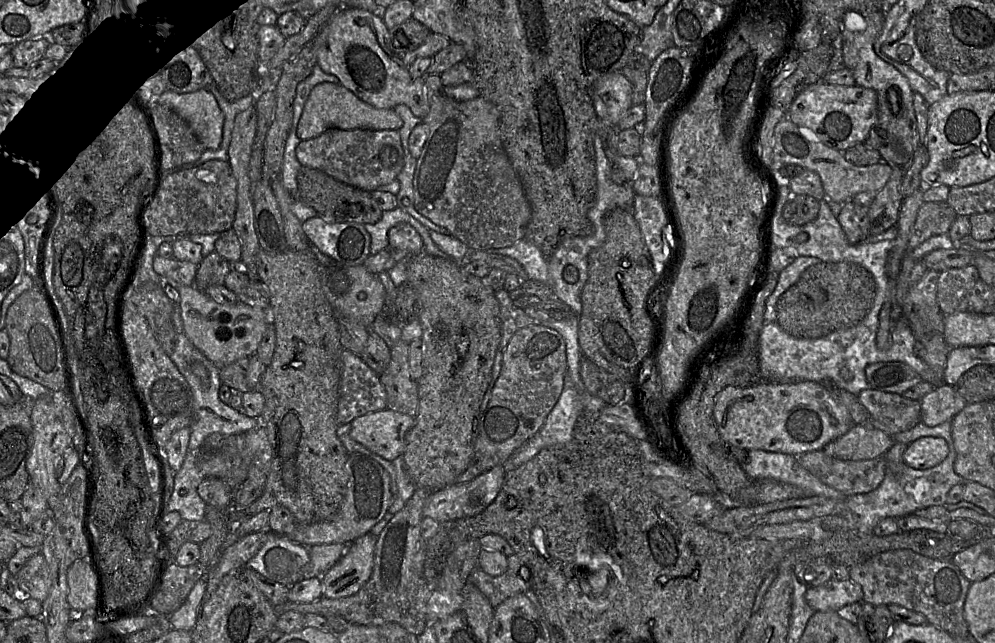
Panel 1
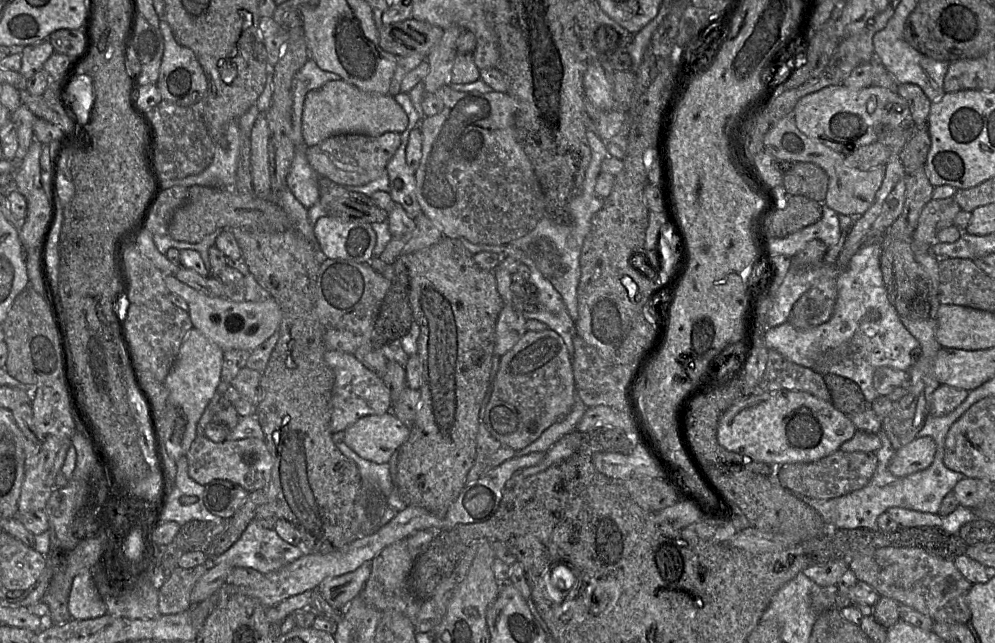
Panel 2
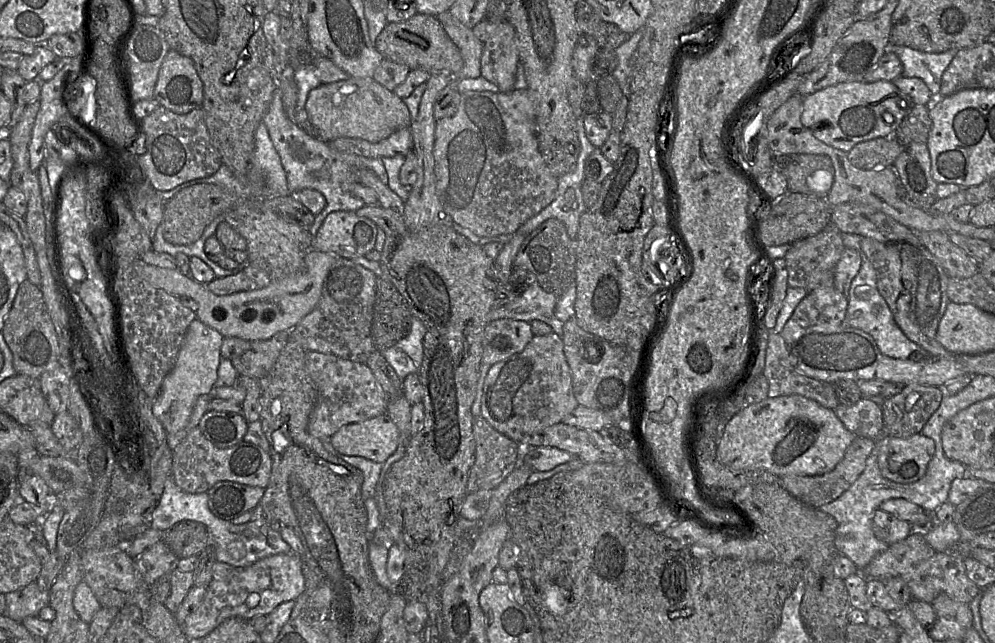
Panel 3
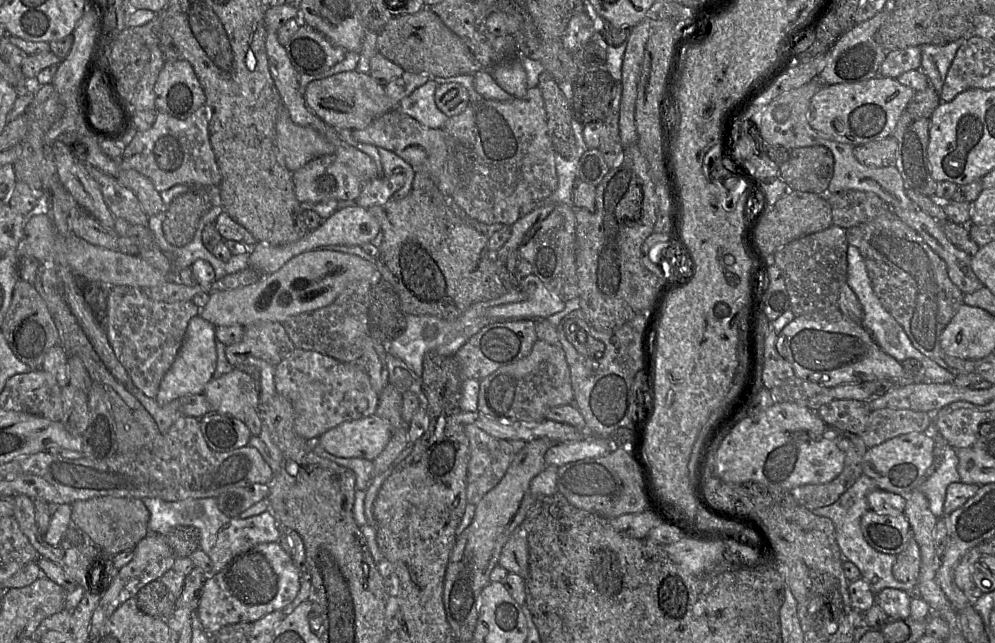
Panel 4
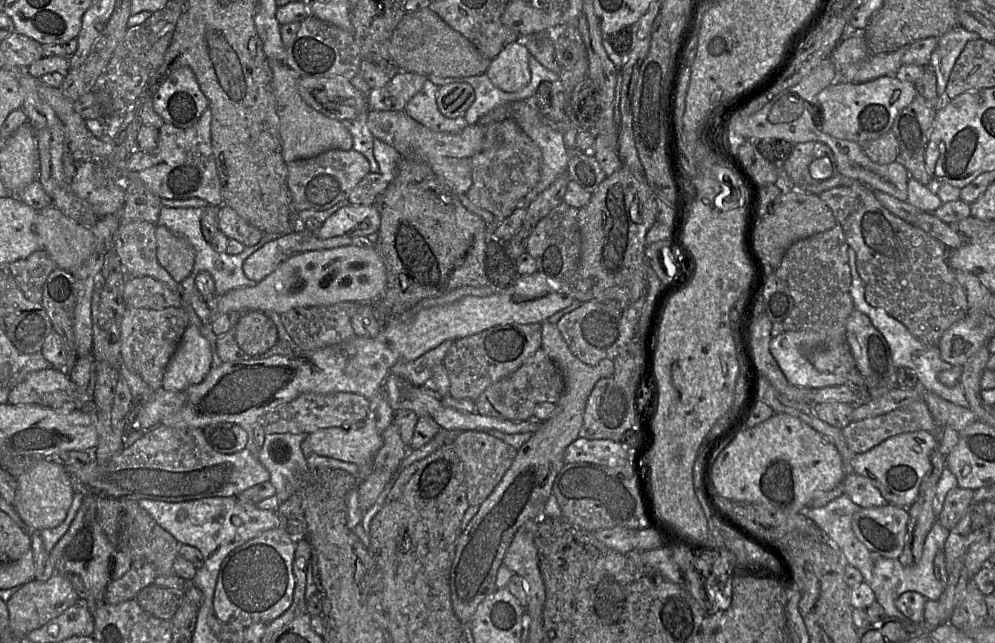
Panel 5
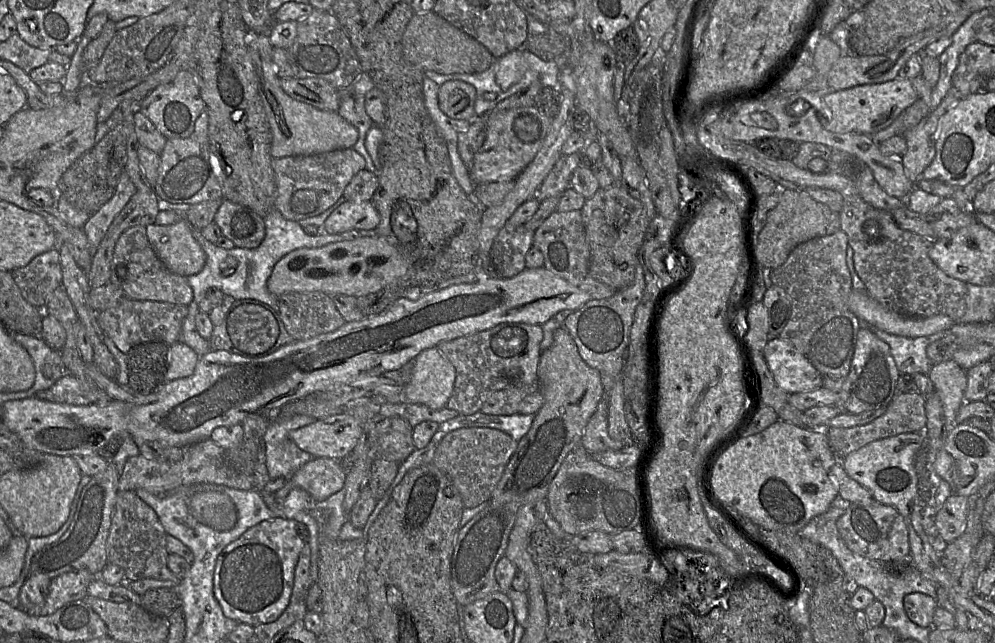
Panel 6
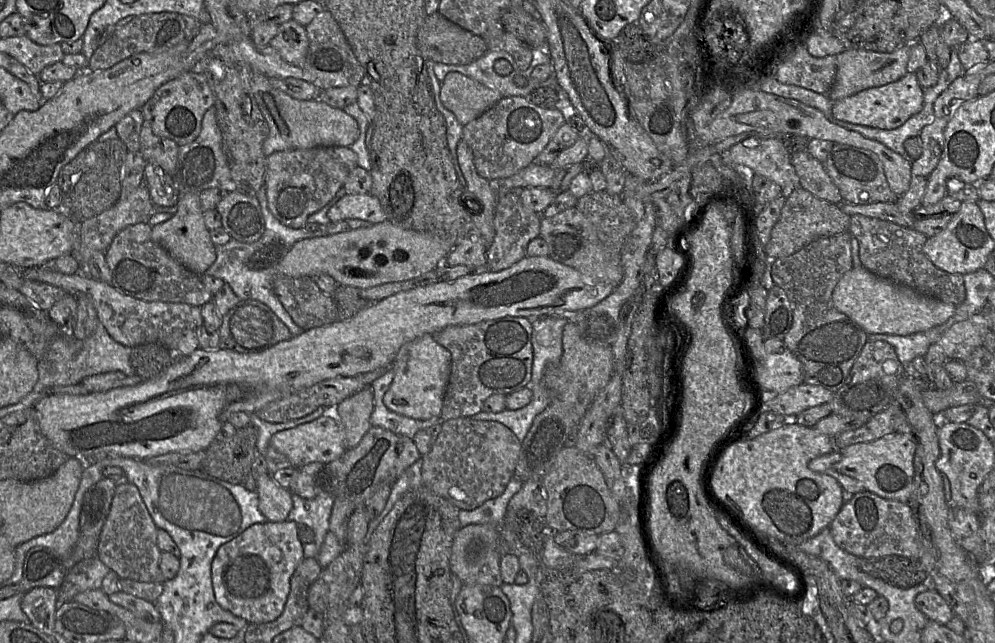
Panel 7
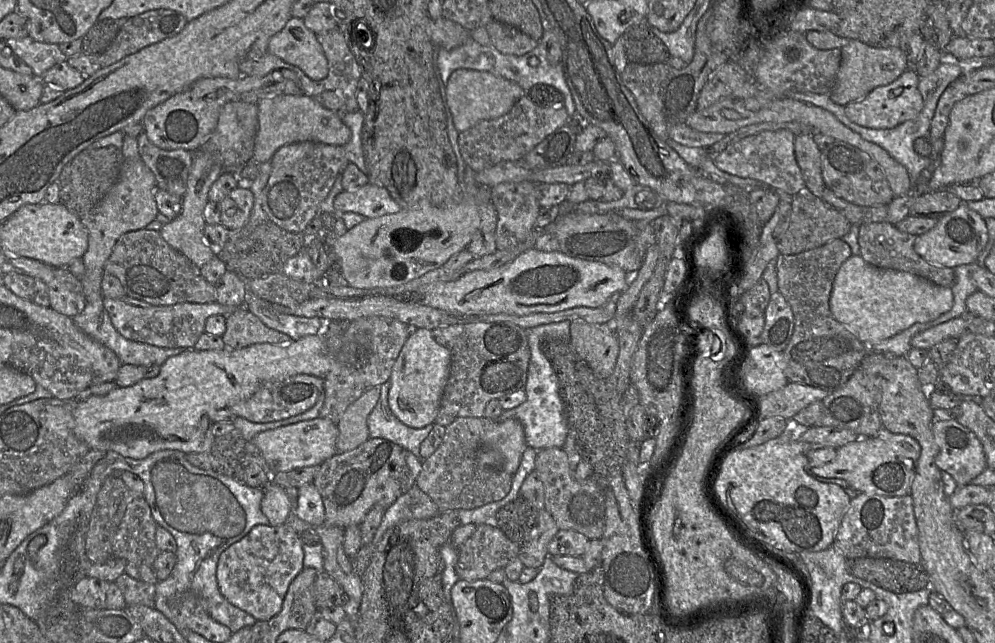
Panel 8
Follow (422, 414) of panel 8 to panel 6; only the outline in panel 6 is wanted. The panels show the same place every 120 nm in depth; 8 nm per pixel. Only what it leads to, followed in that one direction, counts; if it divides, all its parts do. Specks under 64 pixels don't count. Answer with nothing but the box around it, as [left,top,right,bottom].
[386,347,455,409]

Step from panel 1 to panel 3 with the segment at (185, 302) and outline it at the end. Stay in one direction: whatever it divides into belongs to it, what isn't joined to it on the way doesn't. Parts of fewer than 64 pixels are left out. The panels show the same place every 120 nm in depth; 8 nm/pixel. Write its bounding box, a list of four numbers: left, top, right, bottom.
[133,249,337,341]

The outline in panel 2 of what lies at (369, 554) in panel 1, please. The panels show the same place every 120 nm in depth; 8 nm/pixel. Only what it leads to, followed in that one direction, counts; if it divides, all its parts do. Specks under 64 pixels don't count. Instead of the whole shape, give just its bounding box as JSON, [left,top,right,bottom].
[320,561,372,609]

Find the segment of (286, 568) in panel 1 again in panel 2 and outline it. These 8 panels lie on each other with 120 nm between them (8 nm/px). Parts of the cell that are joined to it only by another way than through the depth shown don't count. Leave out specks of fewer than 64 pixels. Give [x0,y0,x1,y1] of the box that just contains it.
[209,520,306,574]

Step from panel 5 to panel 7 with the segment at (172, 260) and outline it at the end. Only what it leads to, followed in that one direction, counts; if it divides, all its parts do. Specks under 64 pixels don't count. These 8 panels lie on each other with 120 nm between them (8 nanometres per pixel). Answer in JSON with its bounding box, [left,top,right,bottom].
[151,193,216,275]

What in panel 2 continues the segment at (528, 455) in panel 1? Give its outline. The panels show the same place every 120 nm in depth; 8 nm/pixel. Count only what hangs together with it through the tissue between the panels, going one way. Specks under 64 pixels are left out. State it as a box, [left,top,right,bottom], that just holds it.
[505,430,582,487]

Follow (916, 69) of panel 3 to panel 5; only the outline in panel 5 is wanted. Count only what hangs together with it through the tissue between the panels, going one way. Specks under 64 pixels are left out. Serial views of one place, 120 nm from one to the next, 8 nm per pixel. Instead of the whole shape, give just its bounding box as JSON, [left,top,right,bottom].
[928,24,979,97]

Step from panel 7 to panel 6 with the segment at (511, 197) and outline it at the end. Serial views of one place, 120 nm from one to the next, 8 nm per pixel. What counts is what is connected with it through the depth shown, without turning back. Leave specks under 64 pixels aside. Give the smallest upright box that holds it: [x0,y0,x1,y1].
[490,225,534,277]

